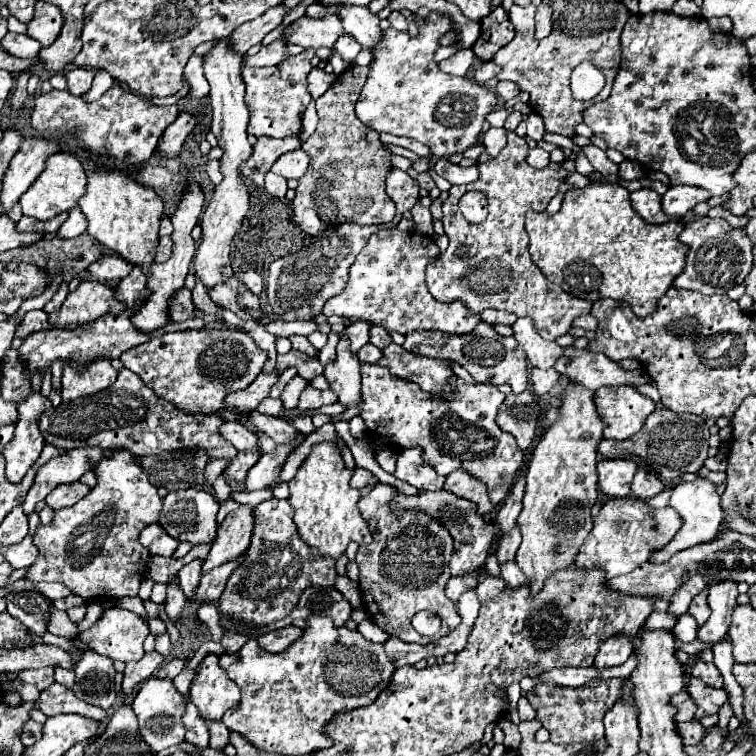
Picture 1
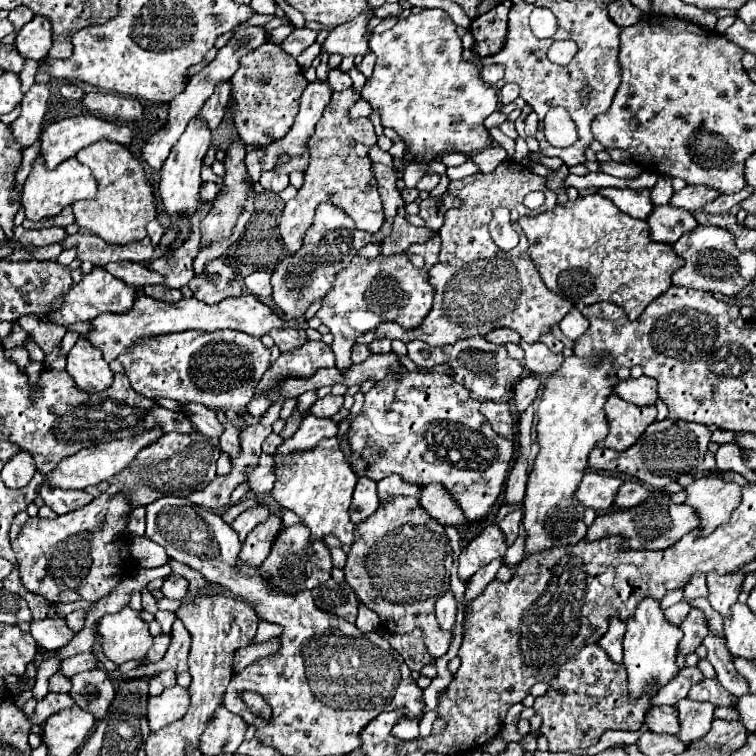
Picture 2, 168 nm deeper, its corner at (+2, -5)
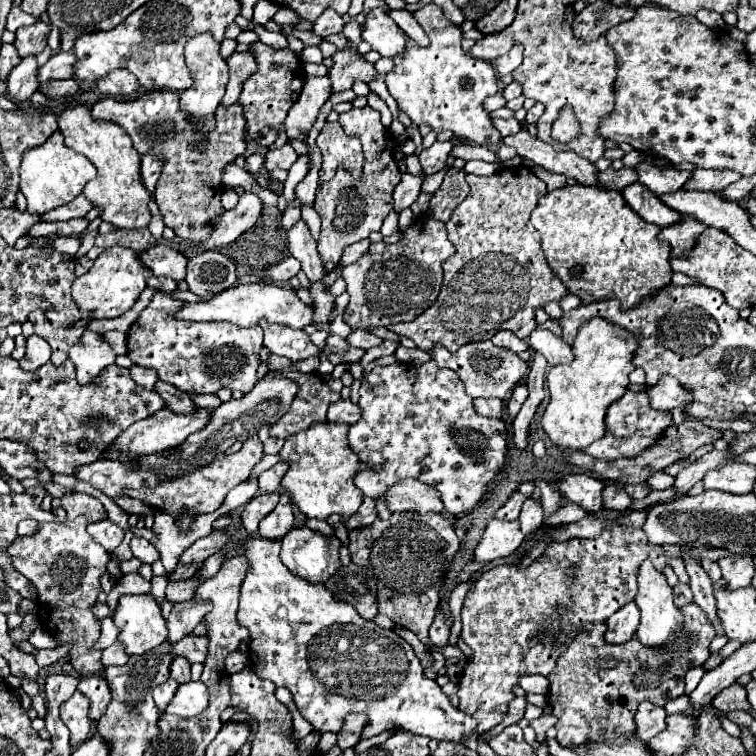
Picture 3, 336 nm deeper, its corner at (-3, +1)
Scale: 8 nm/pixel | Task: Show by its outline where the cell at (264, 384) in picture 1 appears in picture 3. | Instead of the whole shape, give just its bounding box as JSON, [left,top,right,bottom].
[324,336,366,364]

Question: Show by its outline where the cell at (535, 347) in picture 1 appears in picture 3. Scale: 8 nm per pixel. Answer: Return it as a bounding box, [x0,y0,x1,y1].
[528,328,574,366]

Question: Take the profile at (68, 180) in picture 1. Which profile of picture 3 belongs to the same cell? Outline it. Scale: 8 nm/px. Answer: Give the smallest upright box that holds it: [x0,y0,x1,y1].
[20,132,96,214]

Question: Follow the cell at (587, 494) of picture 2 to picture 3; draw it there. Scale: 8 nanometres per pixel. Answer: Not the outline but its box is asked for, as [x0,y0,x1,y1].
[556,474,604,512]

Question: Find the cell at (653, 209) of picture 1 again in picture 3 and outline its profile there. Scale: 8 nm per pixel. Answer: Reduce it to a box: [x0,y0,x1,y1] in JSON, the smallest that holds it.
[658,216,706,258]

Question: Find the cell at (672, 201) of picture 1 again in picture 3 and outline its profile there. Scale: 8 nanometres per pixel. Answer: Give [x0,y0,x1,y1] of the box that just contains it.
[686,168,740,192]

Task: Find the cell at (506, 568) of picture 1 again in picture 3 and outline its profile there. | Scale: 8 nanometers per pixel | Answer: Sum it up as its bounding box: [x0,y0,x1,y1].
[520,498,542,534]

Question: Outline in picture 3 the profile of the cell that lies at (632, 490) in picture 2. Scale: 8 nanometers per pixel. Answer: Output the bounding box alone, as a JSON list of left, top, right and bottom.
[602,482,634,510]

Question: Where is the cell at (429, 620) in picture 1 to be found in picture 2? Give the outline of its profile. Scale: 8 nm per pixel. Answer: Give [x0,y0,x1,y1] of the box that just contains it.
[385,628,431,670]

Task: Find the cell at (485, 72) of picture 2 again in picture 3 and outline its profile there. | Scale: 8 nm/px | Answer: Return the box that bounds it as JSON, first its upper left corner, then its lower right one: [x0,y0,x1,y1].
[494,42,522,74]

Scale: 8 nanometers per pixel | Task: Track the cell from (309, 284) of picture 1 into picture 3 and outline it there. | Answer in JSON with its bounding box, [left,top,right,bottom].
[314,106,400,272]

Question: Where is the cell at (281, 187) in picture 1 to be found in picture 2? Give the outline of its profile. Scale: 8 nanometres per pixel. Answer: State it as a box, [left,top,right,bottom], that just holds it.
[261,170,289,194]

